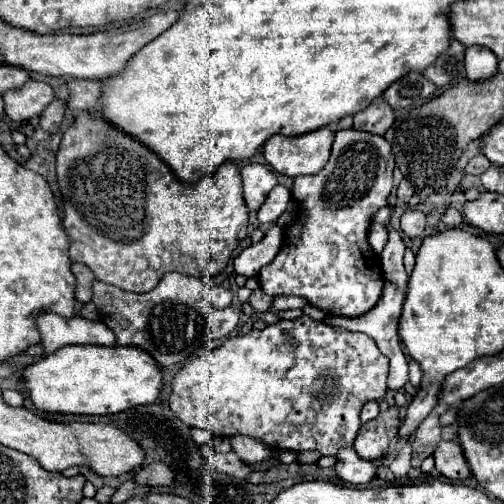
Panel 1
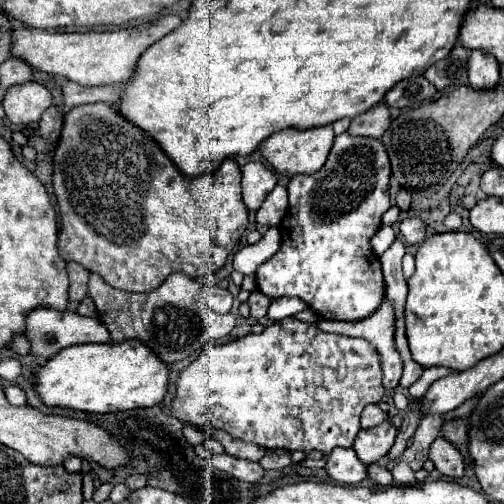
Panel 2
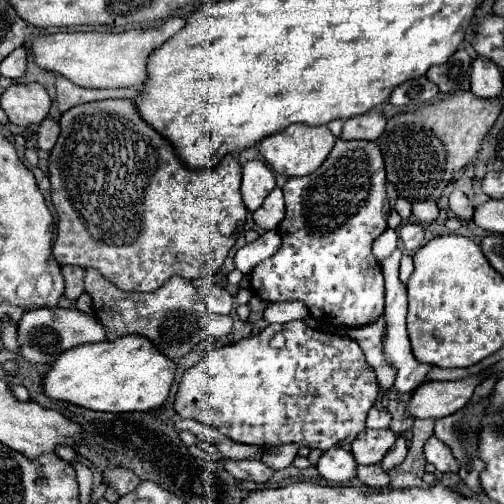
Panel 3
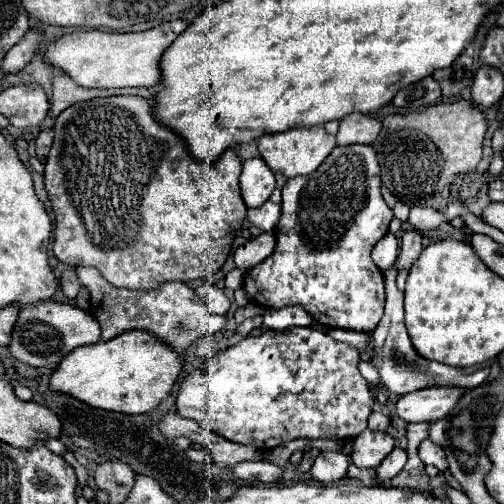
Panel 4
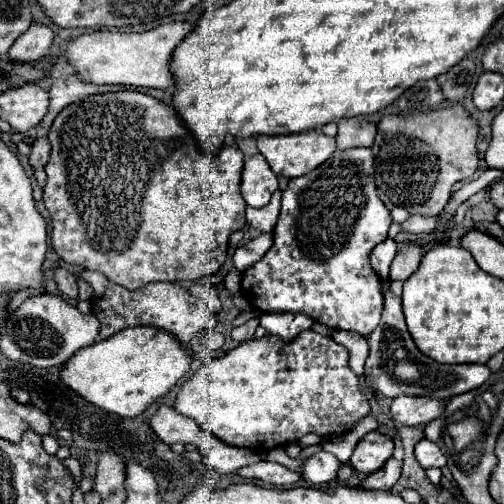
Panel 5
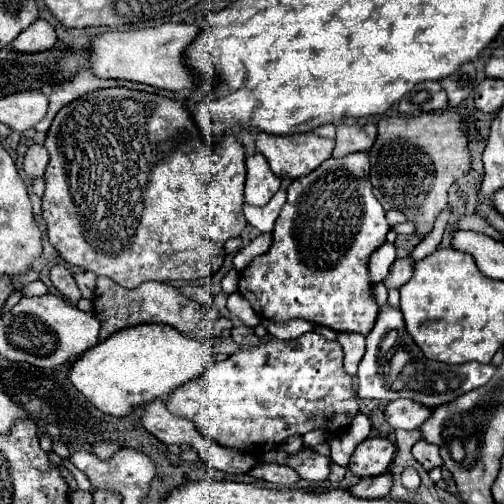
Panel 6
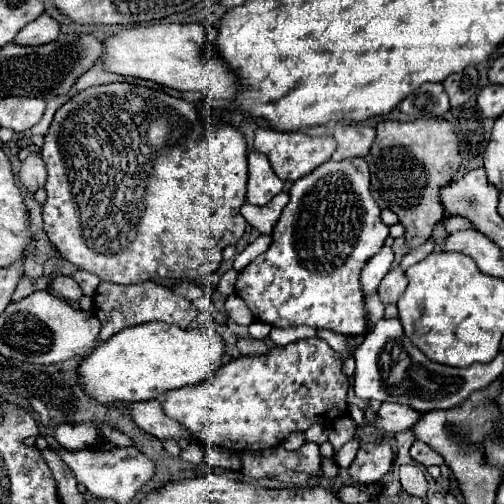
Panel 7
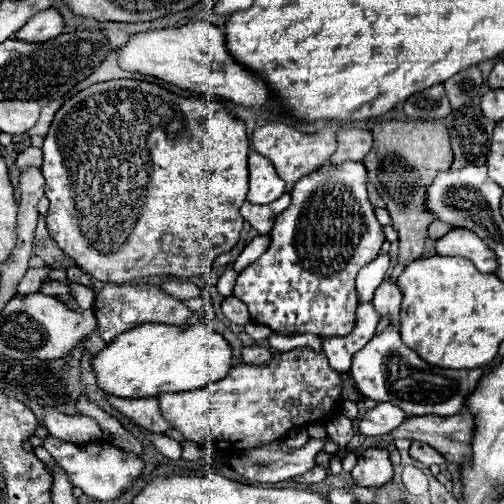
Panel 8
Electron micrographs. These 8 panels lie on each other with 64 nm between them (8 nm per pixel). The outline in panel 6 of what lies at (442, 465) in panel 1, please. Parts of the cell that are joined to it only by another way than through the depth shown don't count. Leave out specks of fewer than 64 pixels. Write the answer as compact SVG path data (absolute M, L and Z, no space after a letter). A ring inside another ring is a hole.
M418 440L418 442L414 444L414 448L412 448L412 454L414 454L414 458L416 458L426 470L430 470L430 468L434 468L434 466L442 466L438 448L432 446L432 444L428 444L426 440Z

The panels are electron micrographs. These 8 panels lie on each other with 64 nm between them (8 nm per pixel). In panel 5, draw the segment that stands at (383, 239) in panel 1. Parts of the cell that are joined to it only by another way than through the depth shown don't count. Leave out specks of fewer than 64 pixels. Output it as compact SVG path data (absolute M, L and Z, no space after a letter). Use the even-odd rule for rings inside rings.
M390 238L380 242L372 250L372 258L370 258L372 260L372 268L382 280L388 278L388 268L390 268L390 262L394 260L394 256L396 256L396 242L390 240Z

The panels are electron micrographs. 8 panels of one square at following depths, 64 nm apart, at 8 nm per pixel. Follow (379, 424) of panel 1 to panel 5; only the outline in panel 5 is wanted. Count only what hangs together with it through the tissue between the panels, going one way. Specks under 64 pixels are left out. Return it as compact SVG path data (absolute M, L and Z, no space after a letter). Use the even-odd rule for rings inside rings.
M368 432L358 442L358 446L350 458L350 466L362 474L378 472L392 458L392 452L394 452L394 442L390 436L384 436L378 432Z

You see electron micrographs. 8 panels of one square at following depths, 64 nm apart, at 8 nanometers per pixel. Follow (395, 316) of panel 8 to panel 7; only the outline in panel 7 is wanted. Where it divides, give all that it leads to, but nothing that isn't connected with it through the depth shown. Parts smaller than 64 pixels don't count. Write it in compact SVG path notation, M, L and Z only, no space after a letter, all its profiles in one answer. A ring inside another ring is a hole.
M394 268L390 270L384 280L380 282L378 286L378 296L380 296L380 302L386 306L386 304L396 304L398 298L404 294L406 290L406 278L404 278L404 272L400 268Z

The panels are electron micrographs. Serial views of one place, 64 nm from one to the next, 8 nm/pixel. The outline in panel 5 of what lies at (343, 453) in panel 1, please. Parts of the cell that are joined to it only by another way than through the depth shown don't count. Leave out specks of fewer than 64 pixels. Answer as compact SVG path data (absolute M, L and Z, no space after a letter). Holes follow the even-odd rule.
M318 452L304 460L302 478L312 484L324 484L324 482L330 482L336 478L338 466L340 466L340 462L332 454Z

